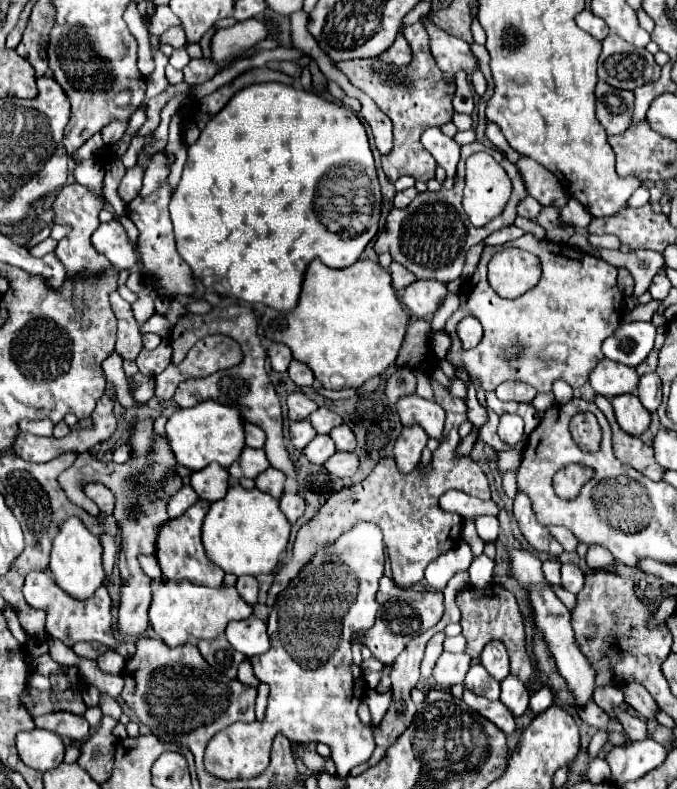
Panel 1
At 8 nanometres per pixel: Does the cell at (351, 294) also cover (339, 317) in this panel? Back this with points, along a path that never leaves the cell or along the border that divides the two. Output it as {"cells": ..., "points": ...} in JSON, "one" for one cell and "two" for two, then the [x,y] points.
{"cells":"one","points":[[351,307]]}

